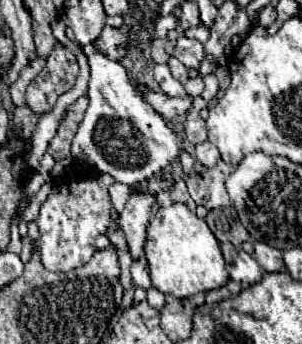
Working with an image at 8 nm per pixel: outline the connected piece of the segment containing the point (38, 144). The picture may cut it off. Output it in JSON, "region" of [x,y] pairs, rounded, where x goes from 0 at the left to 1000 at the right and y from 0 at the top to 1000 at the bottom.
{"region":[[[255,134],[255,180],[262,180],[262,221],[255,221],[255,238],[248,250],[222,267],[222,273],[202,273],[175,326],[149,331],[136,343],[136,355],[123,360],[116,372],[116,390],[109,390],[109,442],[103,442],[103,459],[96,459],[96,477],[116,488],[129,477],[129,465],[142,459],[149,436],[156,436],[156,419],[162,407],[175,401],[222,308],[235,308],[262,279],[275,279],[288,267],[288,238],[295,238],[295,203],[288,203],[288,169],[275,169],[275,134]]]}

